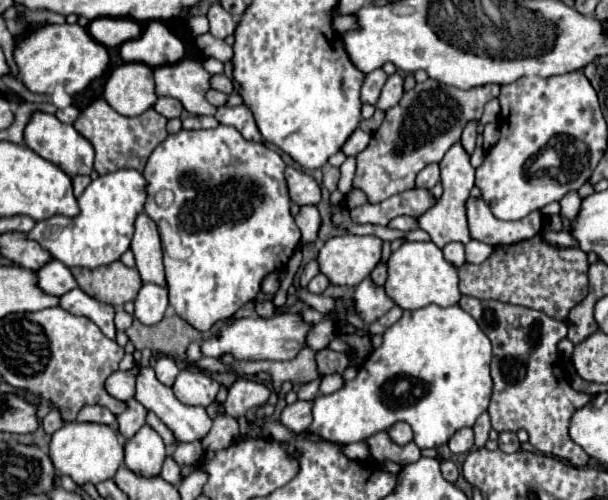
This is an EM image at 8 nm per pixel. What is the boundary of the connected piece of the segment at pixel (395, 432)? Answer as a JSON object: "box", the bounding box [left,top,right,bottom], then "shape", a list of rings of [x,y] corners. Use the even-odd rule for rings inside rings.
{"box":[388,422,412,446],"shape":[[[396,422],[396,424],[388,430],[388,434],[390,434],[390,438],[392,438],[396,444],[400,444],[400,446],[412,442],[412,428],[410,428],[406,422]]]}

